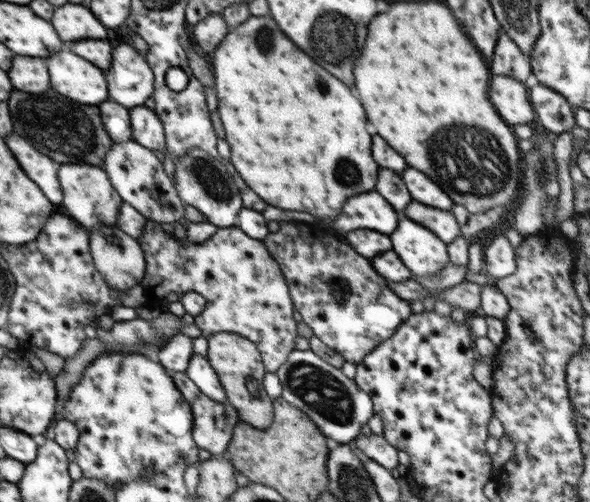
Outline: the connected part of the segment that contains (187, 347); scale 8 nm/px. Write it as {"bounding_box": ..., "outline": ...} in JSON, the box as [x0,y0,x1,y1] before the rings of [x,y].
{"bounding_box":[158,333,193,372],"outline":[[[182,333],[173,335],[164,348],[158,351],[158,361],[166,370],[174,370],[177,372],[186,372],[186,368],[190,366],[190,358],[192,358],[193,339]]]}

